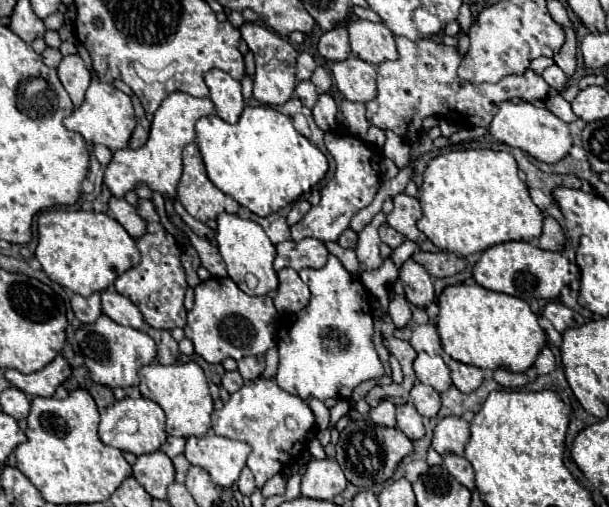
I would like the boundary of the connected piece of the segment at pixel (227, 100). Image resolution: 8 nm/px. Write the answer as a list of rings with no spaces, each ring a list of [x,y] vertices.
[[[212,69],[204,75],[204,81],[210,89],[210,101],[216,107],[216,115],[224,119],[226,123],[236,123],[242,109],[244,109],[244,99],[240,93],[240,83],[232,79],[228,73]]]

